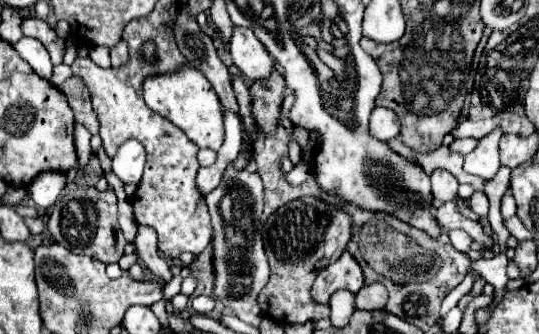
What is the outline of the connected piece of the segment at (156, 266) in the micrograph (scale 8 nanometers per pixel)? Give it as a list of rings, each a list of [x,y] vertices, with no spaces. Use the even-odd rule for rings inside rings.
[[[139,225],[137,229],[137,237],[135,237],[135,249],[141,257],[141,261],[159,277],[159,281],[169,281],[173,275],[169,271],[169,265],[165,263],[165,259],[159,257],[157,251],[157,233],[153,233],[153,229]]]

